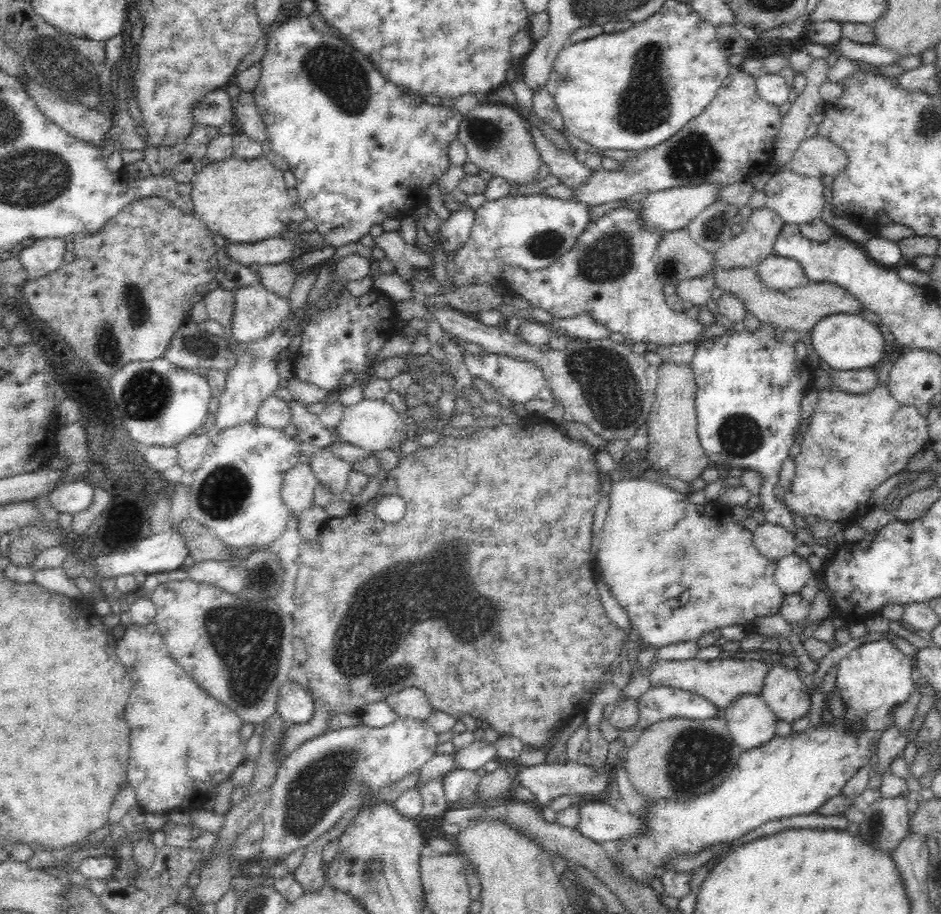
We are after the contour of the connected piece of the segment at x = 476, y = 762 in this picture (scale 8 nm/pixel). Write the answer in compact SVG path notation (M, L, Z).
M467 738L458 745L458 749L452 755L456 757L459 768L482 772L486 762L498 760L494 743L486 739L474 741Z

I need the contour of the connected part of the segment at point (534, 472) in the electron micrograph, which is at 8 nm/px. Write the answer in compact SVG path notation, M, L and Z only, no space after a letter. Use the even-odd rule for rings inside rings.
M536 415L520 419L516 426L477 428L471 436L464 438L448 435L440 439L436 446L422 447L410 457L404 457L398 468L389 472L388 478L382 481L382 488L374 500L364 506L353 507L344 517L331 517L318 533L316 540L303 541L300 545L300 556L296 558L298 571L293 592L295 603L292 614L293 636L302 638L306 644L305 675L314 709L306 722L288 725L284 730L284 736L278 742L280 762L307 740L332 730L330 722L336 715L346 714L358 718L360 711L368 704L385 702L389 694L408 687L423 690L434 711L446 712L454 717L456 722L462 715L468 714L490 724L497 732L498 738L513 736L519 738L525 748L542 750L552 732L566 725L582 707L584 694L593 688L592 684L598 683L604 672L608 670L608 666L620 656L620 650L627 642L626 632L606 617L592 578L594 574L592 574L592 556L590 556L590 526L594 518L594 508L605 495L603 482L600 480L600 473L595 464L597 452L598 450L586 445L585 442L572 440L566 434L562 434L553 422ZM390 494L398 494L406 504L400 522L387 523L377 517L376 503L380 498ZM516 578L552 578L552 580L516 580Z

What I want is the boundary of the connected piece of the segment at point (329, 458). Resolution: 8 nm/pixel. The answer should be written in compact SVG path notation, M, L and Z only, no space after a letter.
M316 450L310 458L304 458L322 485L334 493L334 500L340 500L346 491L352 466L329 450Z

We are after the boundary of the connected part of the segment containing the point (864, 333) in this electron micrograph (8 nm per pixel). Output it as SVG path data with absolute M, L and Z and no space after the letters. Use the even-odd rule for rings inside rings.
M838 312L824 316L810 328L810 341L820 360L836 370L870 369L880 366L884 354L884 338L877 325L857 314Z

